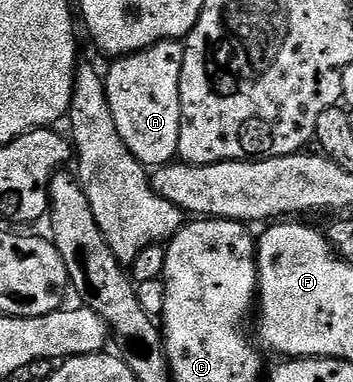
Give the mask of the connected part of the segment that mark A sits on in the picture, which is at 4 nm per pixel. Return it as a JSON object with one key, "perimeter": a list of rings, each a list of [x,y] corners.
{"perimeter":[[[164,39],[146,51],[114,58],[103,78],[107,89],[107,105],[115,117],[115,129],[123,137],[123,145],[147,169],[156,169],[177,159],[179,125],[181,124],[181,74],[184,42]]]}

